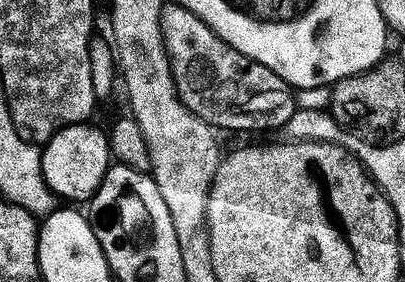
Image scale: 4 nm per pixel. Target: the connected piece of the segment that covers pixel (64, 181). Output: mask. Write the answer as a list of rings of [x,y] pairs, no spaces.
[[[92,124],[67,126],[51,135],[46,143],[43,155],[42,175],[47,180],[47,185],[52,194],[60,199],[68,198],[68,203],[90,203],[107,178],[107,172],[113,165],[111,142],[106,133],[98,130]]]

